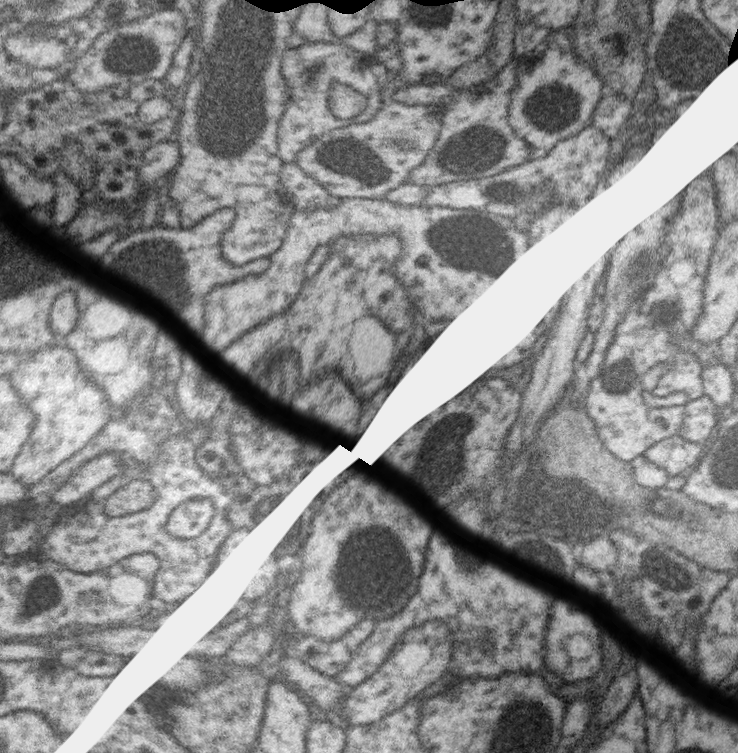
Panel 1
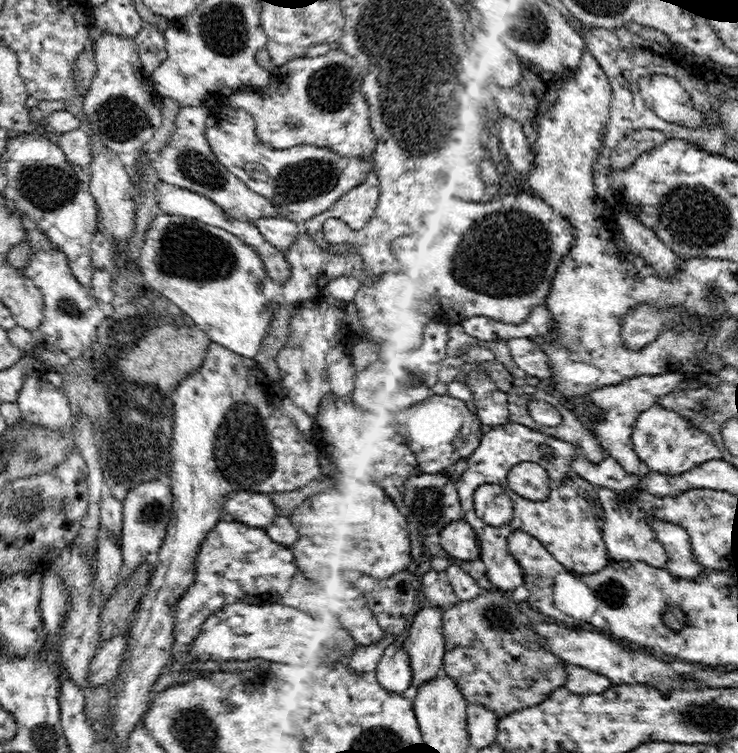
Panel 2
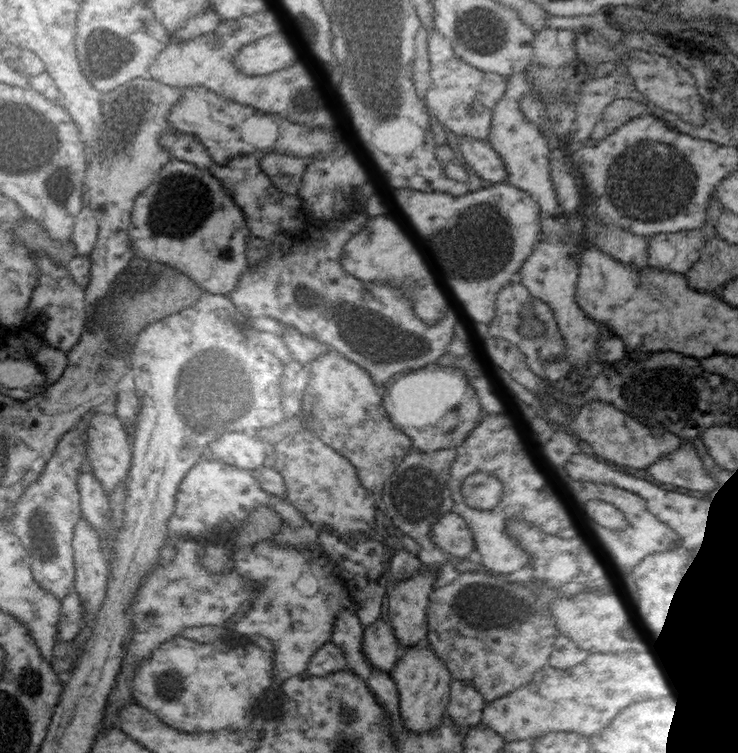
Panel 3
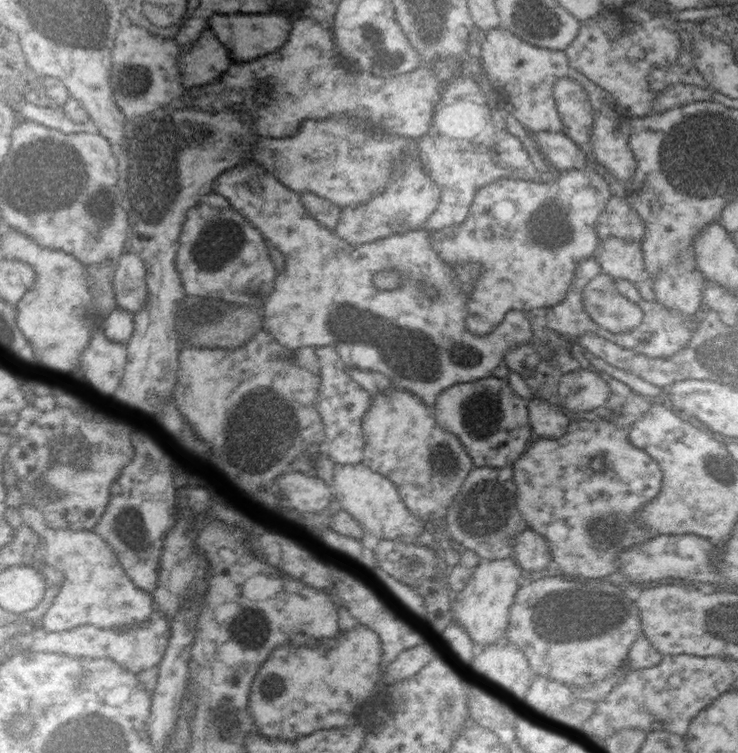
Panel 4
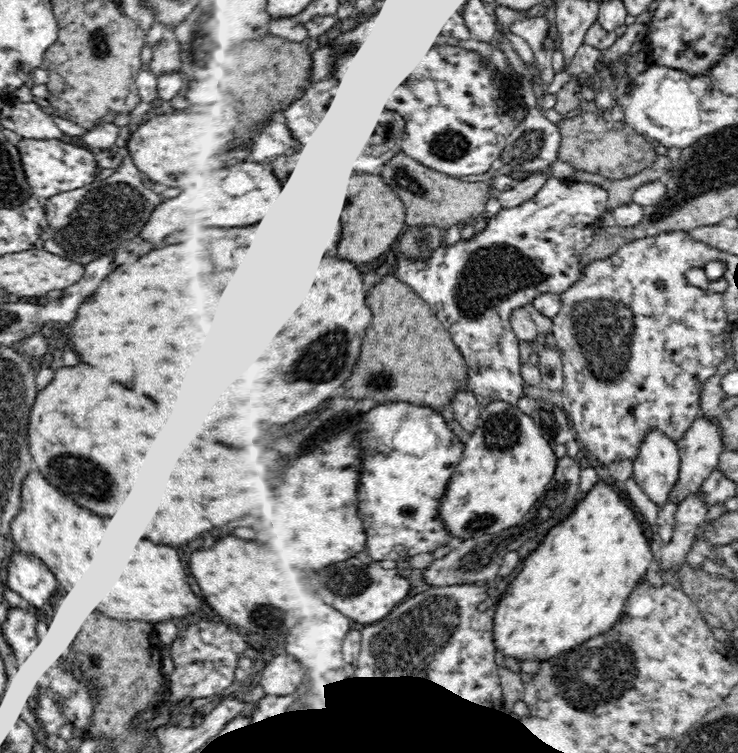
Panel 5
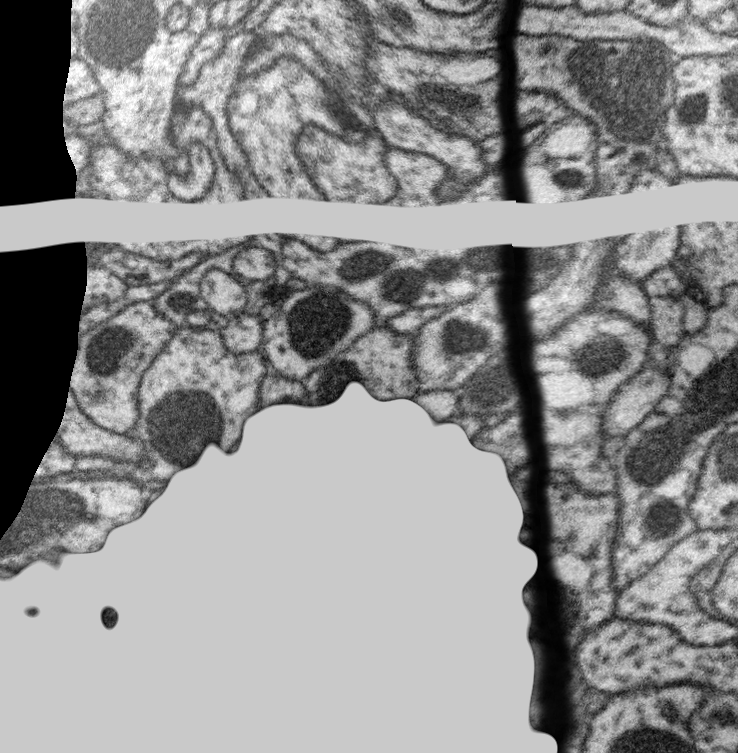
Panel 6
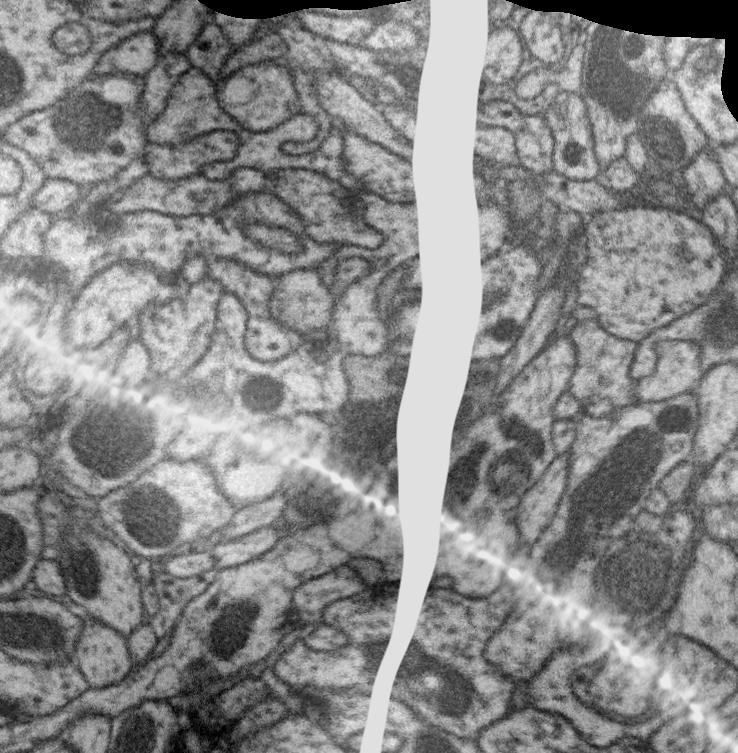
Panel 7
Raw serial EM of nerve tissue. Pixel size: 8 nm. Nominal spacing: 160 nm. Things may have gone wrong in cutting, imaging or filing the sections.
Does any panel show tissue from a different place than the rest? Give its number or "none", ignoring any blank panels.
5

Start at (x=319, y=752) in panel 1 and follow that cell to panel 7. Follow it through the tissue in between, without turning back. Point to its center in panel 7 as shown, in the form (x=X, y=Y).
(x=139, y=645)

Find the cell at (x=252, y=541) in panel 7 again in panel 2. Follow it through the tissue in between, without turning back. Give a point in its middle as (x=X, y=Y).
(x=257, y=510)

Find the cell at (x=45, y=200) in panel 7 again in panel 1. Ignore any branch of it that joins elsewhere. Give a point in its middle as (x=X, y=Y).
(x=157, y=161)

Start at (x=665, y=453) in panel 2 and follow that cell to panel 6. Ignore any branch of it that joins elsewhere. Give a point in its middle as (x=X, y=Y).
(x=93, y=286)

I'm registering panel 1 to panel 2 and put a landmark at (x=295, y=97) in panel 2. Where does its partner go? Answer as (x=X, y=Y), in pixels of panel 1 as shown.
(x=343, y=76)

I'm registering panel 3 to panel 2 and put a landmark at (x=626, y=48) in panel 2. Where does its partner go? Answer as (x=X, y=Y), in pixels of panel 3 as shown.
(x=596, y=24)

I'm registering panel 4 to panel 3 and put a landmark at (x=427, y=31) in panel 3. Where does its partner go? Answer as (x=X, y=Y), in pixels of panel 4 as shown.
(x=482, y=16)

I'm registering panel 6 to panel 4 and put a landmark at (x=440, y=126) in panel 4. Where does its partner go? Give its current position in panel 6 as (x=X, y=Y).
(x=378, y=32)

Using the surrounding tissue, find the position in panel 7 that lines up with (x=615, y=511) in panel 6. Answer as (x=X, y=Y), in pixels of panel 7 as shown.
(x=491, y=610)

